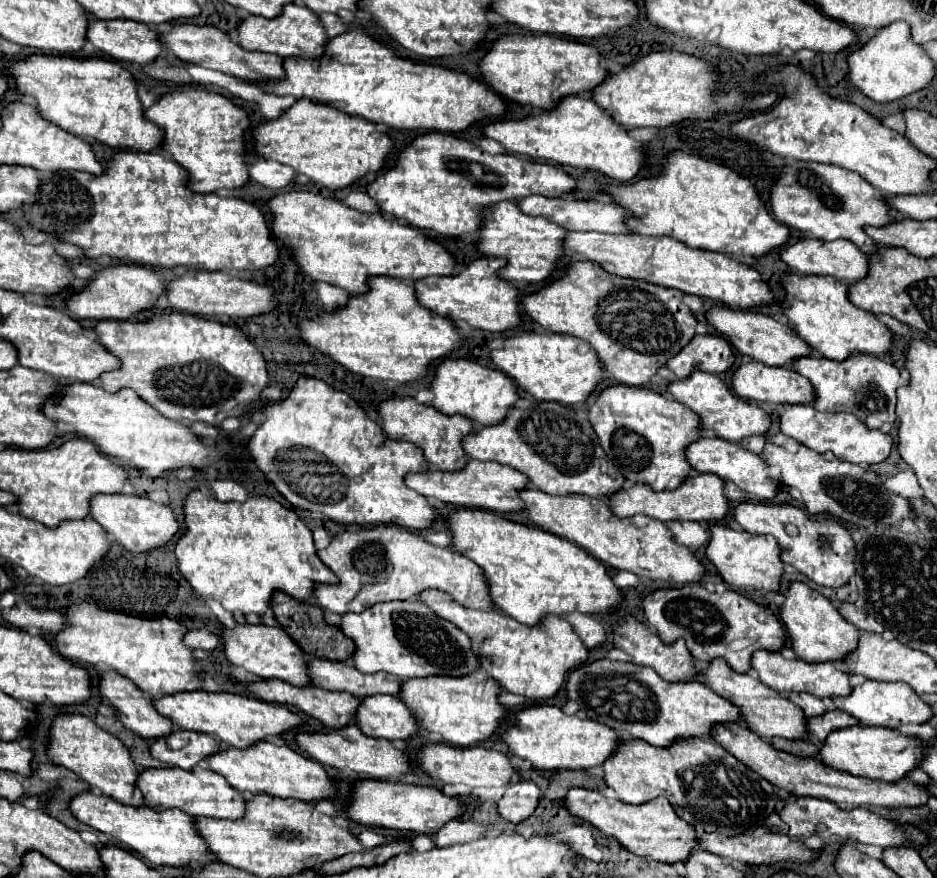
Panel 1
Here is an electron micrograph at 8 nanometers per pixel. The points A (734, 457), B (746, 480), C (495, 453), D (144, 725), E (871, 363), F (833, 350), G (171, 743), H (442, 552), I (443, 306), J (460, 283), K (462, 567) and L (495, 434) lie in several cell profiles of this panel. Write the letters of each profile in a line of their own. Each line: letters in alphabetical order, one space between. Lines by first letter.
A B
C L
D
E
F
G
H K
I J

